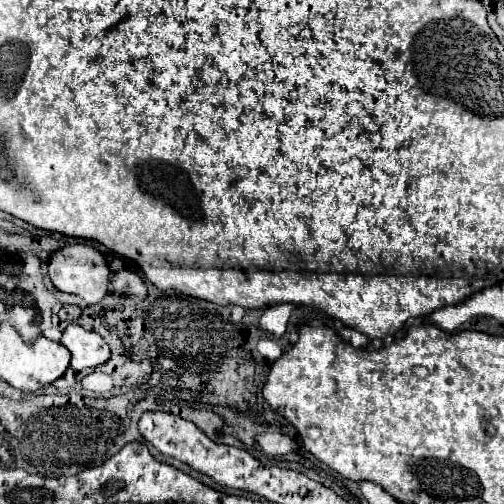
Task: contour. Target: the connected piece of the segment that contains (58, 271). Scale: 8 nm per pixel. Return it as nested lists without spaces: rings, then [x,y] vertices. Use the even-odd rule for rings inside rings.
[[[69,244],[57,252],[53,252],[49,256],[49,278],[53,282],[53,286],[59,292],[67,292],[67,294],[77,294],[81,296],[87,304],[97,304],[103,300],[103,296],[107,294],[107,278],[109,278],[109,268],[105,258],[87,244]]]

